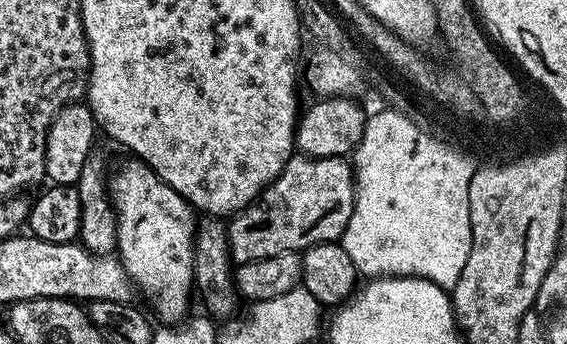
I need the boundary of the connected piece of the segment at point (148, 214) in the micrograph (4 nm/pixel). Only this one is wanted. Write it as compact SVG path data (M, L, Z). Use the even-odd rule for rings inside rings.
M128 160L117 170L117 175L108 179L109 197L113 203L113 211L117 214L117 248L116 257L123 264L129 281L149 301L148 309L158 314L165 324L177 324L190 313L189 293L195 290L193 280L193 233L197 231L195 211L189 201L171 184L166 182L140 160Z

